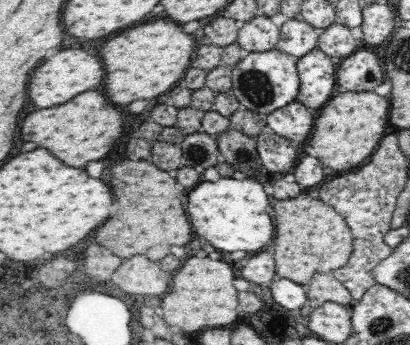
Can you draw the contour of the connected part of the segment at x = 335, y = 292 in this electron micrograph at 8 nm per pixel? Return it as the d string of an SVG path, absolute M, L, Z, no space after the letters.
M315 272L311 280L303 284L303 289L307 293L307 302L312 307L329 301L346 306L353 303L351 293L332 273Z

